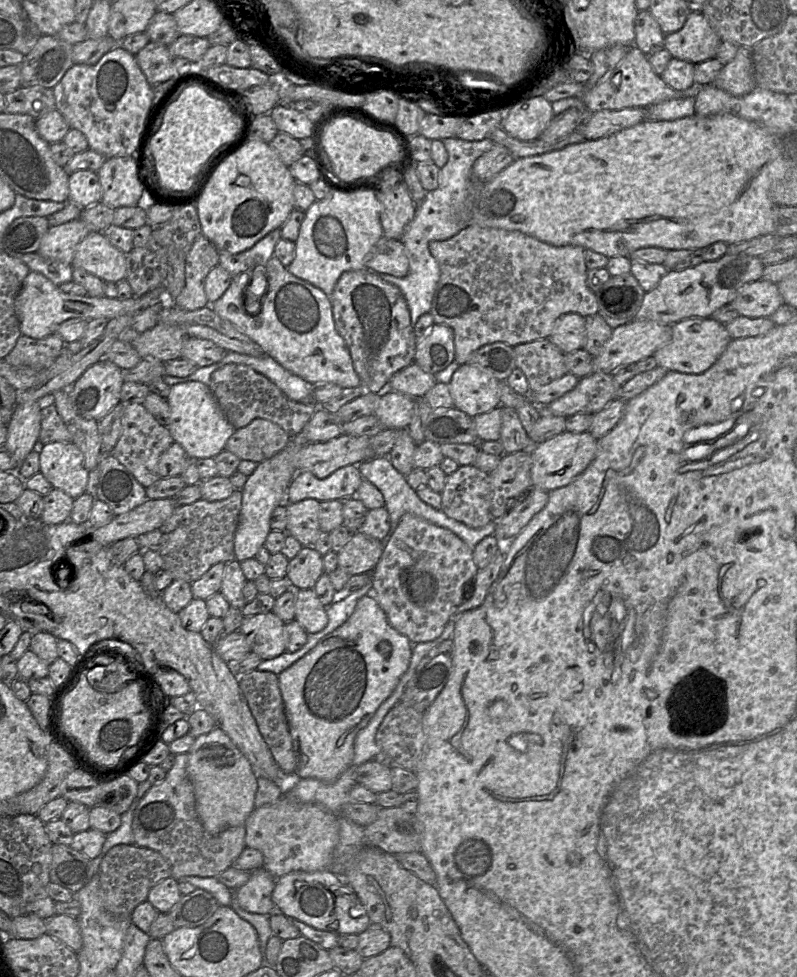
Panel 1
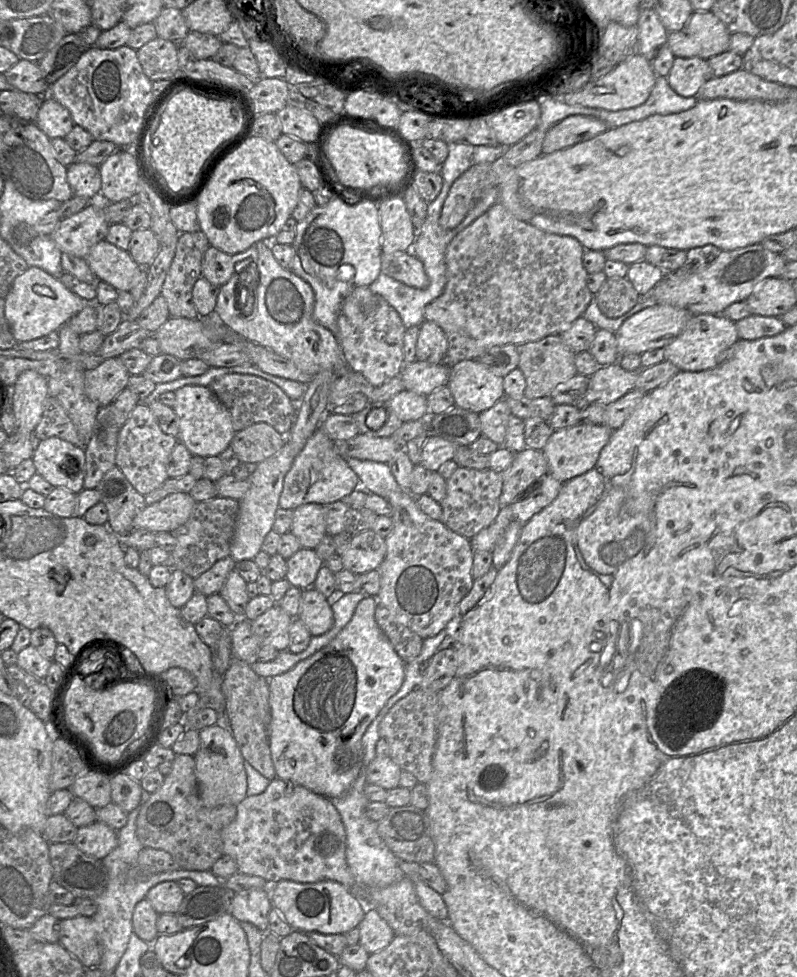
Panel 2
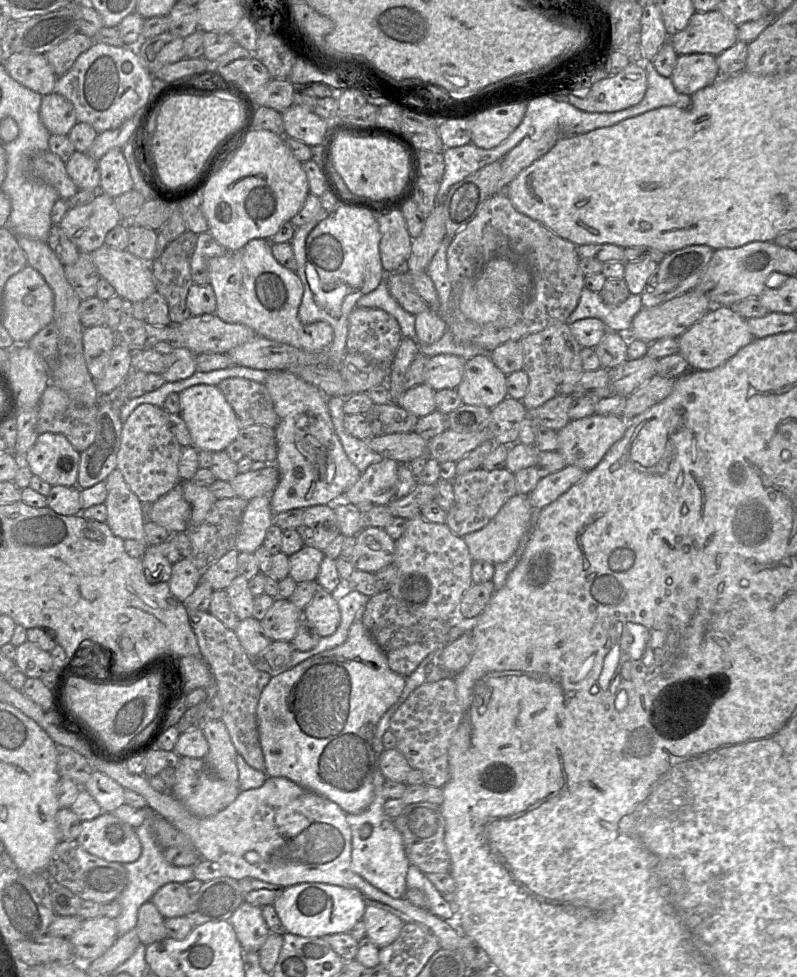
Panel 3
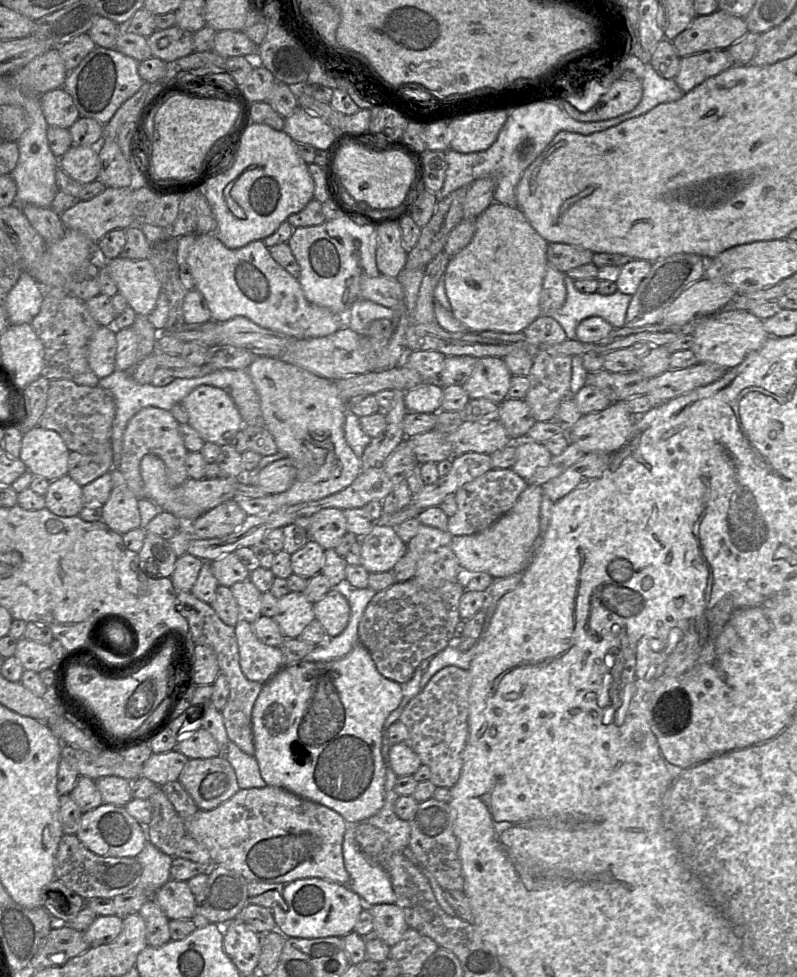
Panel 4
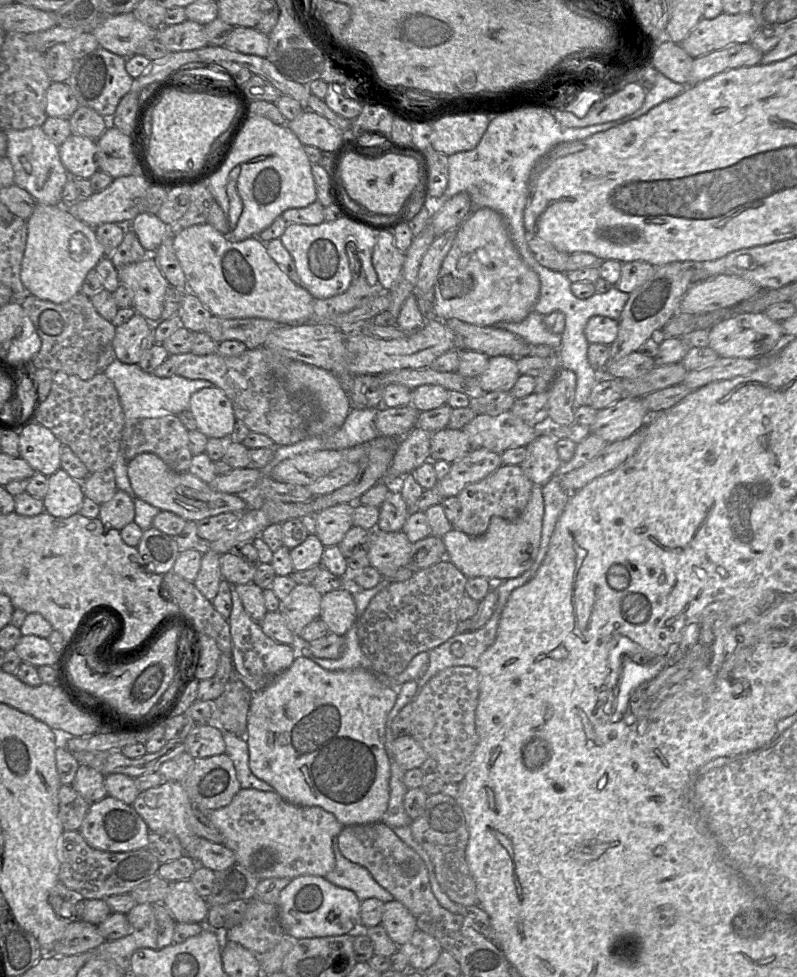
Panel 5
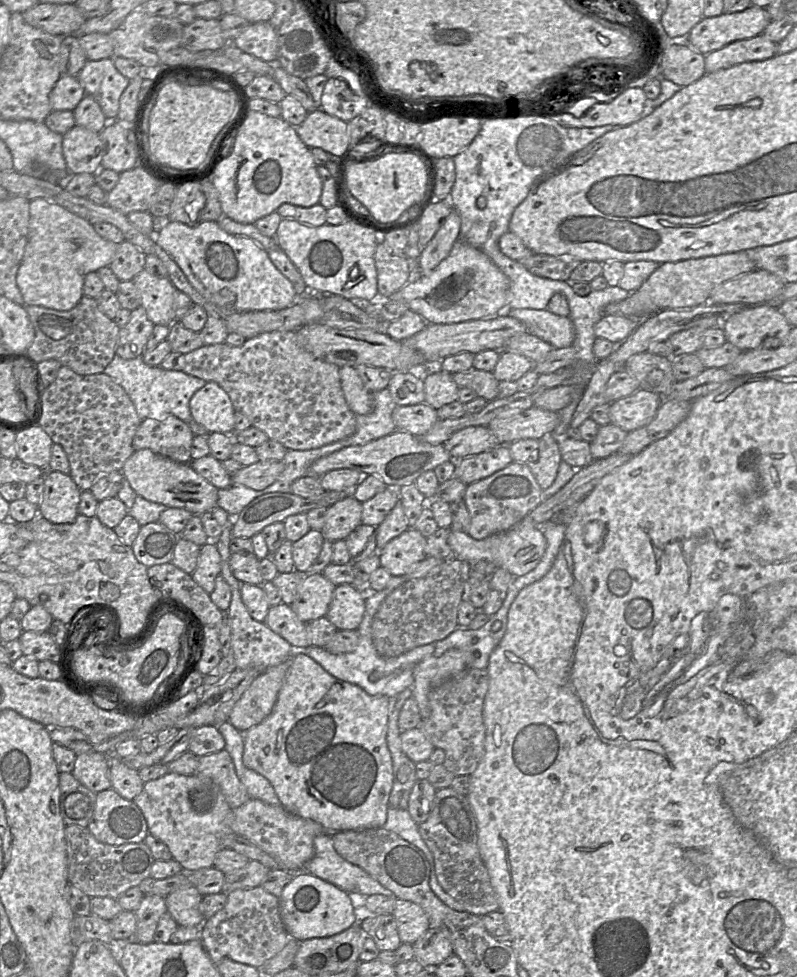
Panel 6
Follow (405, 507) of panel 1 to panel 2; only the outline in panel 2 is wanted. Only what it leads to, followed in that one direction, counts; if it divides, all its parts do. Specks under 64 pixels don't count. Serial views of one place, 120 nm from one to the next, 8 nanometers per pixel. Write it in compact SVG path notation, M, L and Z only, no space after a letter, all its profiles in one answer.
M347 458L346 461L358 476L360 487L368 493L387 498L394 492L407 491L397 483L388 463L356 458Z

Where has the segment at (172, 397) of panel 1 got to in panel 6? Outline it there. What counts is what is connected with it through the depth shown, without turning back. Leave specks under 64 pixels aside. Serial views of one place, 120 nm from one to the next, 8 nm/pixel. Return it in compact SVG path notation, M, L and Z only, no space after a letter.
M207 382L190 400L192 418L210 433L233 434L235 410L228 394L215 382Z

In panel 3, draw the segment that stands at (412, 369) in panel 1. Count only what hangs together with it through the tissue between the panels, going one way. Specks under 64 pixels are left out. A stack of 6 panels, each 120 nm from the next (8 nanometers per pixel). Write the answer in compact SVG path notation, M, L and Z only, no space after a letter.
M440 354L427 358L424 384L434 391L456 389L459 385L466 360L451 354Z

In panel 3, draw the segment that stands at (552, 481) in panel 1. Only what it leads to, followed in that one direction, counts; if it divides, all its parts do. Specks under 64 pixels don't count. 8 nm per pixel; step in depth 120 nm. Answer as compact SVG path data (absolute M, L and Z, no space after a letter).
M593 414L570 422L557 431L558 449L567 465L590 471L603 459L613 444L619 441L627 428L627 420L619 416Z

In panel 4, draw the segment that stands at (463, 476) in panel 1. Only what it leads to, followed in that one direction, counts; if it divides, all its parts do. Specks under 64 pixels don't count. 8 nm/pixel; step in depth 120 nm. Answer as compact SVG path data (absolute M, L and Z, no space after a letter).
M512 468L490 469L474 480L465 483L455 492L457 511L448 519L448 532L452 536L477 534L506 514L527 487L527 481Z

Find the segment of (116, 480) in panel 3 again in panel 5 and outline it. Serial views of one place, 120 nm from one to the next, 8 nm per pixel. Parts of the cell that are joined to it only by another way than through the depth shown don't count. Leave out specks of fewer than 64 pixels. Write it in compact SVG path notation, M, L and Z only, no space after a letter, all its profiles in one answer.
M116 490L108 501L100 504L98 518L107 528L120 531L127 524L134 522L134 516L134 500L122 490Z

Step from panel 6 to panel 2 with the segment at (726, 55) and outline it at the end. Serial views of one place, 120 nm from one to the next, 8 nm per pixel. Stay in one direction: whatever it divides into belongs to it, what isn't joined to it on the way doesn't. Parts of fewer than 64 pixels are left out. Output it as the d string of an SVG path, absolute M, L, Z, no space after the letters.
M675 57L667 76L671 88L683 97L697 96L700 87L709 78L708 60L699 57Z

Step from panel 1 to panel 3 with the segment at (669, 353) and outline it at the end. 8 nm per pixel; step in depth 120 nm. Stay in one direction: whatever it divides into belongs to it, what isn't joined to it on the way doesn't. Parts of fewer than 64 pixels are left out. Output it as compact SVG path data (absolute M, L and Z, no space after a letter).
M714 306L678 337L679 354L689 363L690 370L713 370L725 364L754 338L748 328L747 320L739 315L735 308Z

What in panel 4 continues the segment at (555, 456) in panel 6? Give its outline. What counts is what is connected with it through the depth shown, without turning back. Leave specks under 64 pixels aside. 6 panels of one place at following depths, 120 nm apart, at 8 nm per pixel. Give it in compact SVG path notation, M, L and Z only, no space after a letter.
M524 439L516 443L516 462L511 467L522 479L527 481L539 469L545 468L552 458L544 443Z

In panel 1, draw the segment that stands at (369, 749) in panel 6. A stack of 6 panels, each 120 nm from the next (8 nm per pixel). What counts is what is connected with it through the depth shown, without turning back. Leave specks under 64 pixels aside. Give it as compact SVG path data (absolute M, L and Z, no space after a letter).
M371 593L359 599L354 612L346 620L346 622L344 622L344 624L336 628L333 632L324 636L305 656L278 674L279 687L285 707L285 714L288 721L290 734L297 748L298 761L294 773L296 773L299 779L315 778L324 783L331 783L336 780L344 771L346 771L348 767L353 765L354 742L358 732L369 723L379 706L394 691L399 679L408 669L412 656L412 648L413 644L411 641L390 625L384 611L380 608Z

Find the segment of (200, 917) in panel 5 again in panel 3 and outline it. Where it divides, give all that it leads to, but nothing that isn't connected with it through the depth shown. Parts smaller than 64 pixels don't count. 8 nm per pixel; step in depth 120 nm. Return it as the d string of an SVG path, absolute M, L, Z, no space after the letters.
M169 882L157 890L151 902L167 919L185 916L190 907L190 897L183 884Z

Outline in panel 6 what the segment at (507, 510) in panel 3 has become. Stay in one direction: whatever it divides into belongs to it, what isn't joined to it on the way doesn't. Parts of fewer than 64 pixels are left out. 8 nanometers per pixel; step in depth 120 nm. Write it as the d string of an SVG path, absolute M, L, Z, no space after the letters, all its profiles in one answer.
M529 514L514 527L482 540L476 540L465 532L451 530L448 543L452 550L452 557L469 562L471 569L478 561L486 560L494 563L496 568L507 570L514 577L532 571L541 561L547 546L540 525L534 523Z

